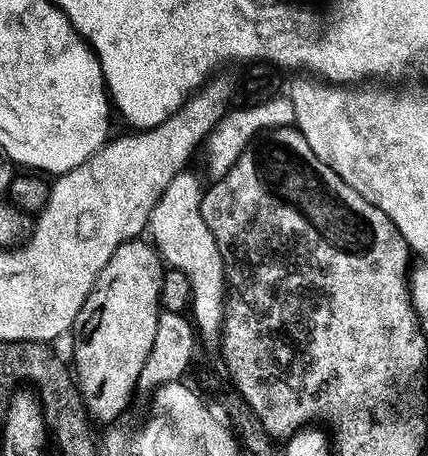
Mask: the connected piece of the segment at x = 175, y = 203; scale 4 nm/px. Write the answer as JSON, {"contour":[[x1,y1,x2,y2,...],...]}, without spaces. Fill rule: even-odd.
{"contour":[[189,173,176,174,167,184,151,212,147,234,164,265,187,276,192,294,191,321,200,341,216,347,221,341,221,326,225,323,225,265,215,244,215,236,211,236,211,228,207,228,201,215,203,186,197,183,195,175]]}

